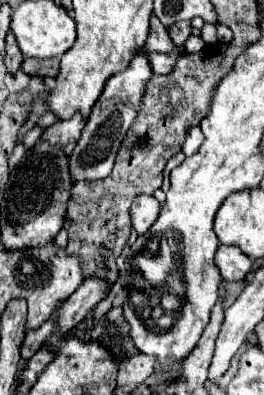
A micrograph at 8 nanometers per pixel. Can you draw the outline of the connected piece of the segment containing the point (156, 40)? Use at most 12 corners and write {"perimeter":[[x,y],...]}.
{"perimeter":[[156,17],[150,19],[150,35],[142,49],[170,53],[174,43]]}

